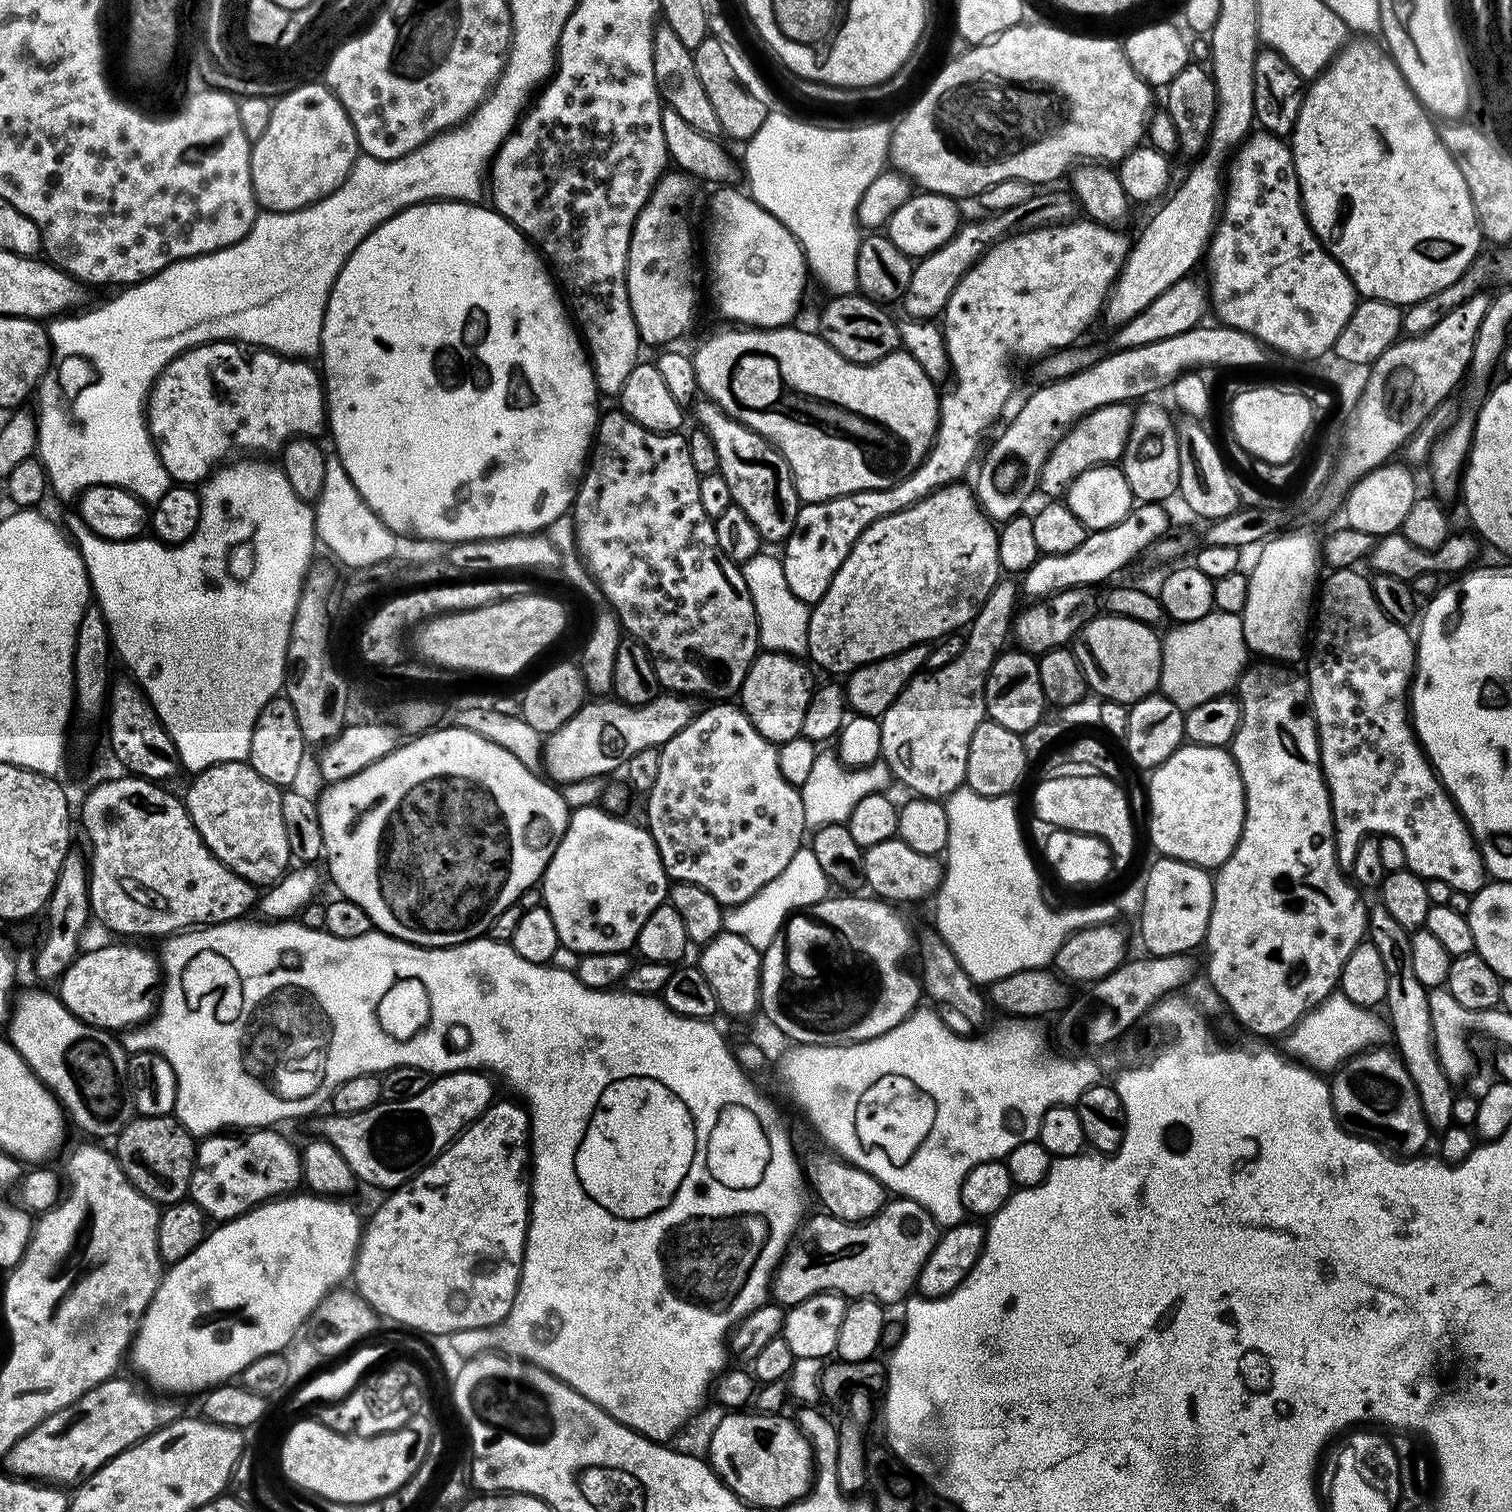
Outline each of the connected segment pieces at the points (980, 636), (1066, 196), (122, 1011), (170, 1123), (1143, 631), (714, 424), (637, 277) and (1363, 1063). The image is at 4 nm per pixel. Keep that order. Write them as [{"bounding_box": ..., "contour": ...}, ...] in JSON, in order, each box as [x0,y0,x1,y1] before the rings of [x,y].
[{"bounding_box":[879,578,1021,789],"contour":[[[1002,578],[994,586],[994,590],[986,598],[986,602],[981,606],[980,612],[976,615],[972,633],[967,633],[964,641],[964,648],[946,666],[935,670],[925,671],[923,674],[915,675],[908,684],[898,694],[892,705],[879,717],[880,728],[880,750],[879,755],[883,763],[888,765],[893,777],[897,781],[901,780],[901,785],[908,789],[914,784],[914,774],[924,774],[924,772],[944,772],[944,752],[956,750],[962,758],[962,754],[967,754],[970,750],[970,742],[980,723],[986,718],[984,711],[984,684],[988,681],[988,671],[992,668],[992,662],[998,653],[1005,647],[1004,639],[1010,636],[1010,625],[1018,612],[1016,595],[1020,596],[1021,585],[1016,584],[1008,578]]]},{"bounding_box":[902,191,1078,320],"contour":[[[1071,191],[1048,192],[1045,196],[1033,194],[1024,204],[1007,208],[1005,212],[985,215],[985,220],[972,220],[961,223],[956,233],[938,250],[928,256],[921,256],[915,261],[910,284],[906,286],[902,297],[904,316],[913,320],[929,320],[939,317],[948,305],[950,294],[958,282],[968,273],[969,268],[980,259],[989,246],[1003,240],[1005,236],[1015,233],[1023,226],[1025,229],[1038,228],[1046,224],[1067,222],[1077,215],[1078,204]]]},{"bounding_box":[58,943,162,1030],"contour":[[[135,943],[108,944],[105,948],[92,948],[89,952],[81,951],[72,965],[58,977],[60,1000],[82,1022],[95,1028],[109,1030],[131,1030],[147,1021],[158,1007],[158,989],[162,984],[162,965],[155,955],[144,948],[135,948]]]},{"bounding_box":[114,1116,197,1206],"contour":[[[141,1116],[136,1120],[129,1119],[119,1129],[115,1137],[114,1155],[120,1163],[125,1178],[132,1183],[140,1193],[153,1200],[157,1206],[177,1204],[188,1196],[188,1187],[192,1171],[196,1165],[197,1141],[192,1133],[184,1129],[184,1125],[170,1116]]]},{"bounding_box":[1074,614,1162,706],"contour":[[[1100,614],[1089,620],[1074,640],[1076,660],[1089,689],[1105,696],[1102,697],[1105,701],[1120,706],[1128,706],[1143,696],[1153,695],[1160,682],[1162,640],[1152,632],[1149,625],[1126,616]]]},{"bounding_box":[692,398,802,541],"contour":[[[706,398],[701,401],[697,401],[692,410],[696,412],[701,429],[714,442],[718,475],[726,478],[726,486],[730,486],[732,504],[745,511],[746,518],[755,526],[761,541],[787,541],[796,525],[802,501],[796,493],[786,458],[762,434],[727,416],[712,401]]]},{"bounding_box":[626,204,696,346],"contour":[[[644,204],[642,206],[642,210],[638,214],[638,218],[636,219],[636,225],[632,228],[632,237],[630,238],[630,250],[628,251],[628,269],[626,270],[626,286],[628,287],[628,297],[630,298],[630,310],[634,314],[634,322],[638,326],[638,334],[640,335],[641,341],[645,345],[648,344],[664,344],[660,346],[668,346],[671,340],[676,340],[679,336],[684,336],[688,332],[688,327],[692,324],[692,319],[696,316],[696,284],[692,281],[692,220],[688,215],[690,214],[689,205],[685,205],[681,208],[664,208],[664,204],[660,204],[660,208],[656,208],[656,204]]]},{"bounding_box":[1331,1046,1430,1158],"contour":[[[1376,1046],[1362,1051],[1331,1073],[1332,1109],[1338,1118],[1352,1116],[1351,1127],[1363,1140],[1379,1144],[1397,1157],[1412,1158],[1423,1153],[1420,1151],[1428,1144],[1430,1121],[1424,1114],[1418,1090],[1404,1061],[1395,1051],[1387,1052],[1386,1049]]]}]

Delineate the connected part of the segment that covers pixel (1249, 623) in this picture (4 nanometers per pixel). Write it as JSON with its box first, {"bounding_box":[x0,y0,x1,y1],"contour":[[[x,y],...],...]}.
{"bounding_box":[1239,532,1322,662],"contour":[[[1308,532],[1280,535],[1273,535],[1259,549],[1260,557],[1248,576],[1246,606],[1239,617],[1249,653],[1256,655],[1257,652],[1260,655],[1257,657],[1272,662],[1296,662],[1292,660],[1298,659],[1300,655],[1303,657],[1306,652],[1304,627],[1310,624],[1310,609],[1318,588],[1316,563],[1321,563],[1322,548],[1318,542],[1316,545],[1315,538]]]}

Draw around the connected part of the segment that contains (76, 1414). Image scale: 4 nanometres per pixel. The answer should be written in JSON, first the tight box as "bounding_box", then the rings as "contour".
{"bounding_box":[2,1379,182,1486],"contour":[[[120,1379],[103,1380],[70,1406],[46,1417],[2,1457],[2,1464],[8,1467],[5,1469],[17,1478],[33,1482],[76,1486],[127,1448],[181,1419],[182,1412],[172,1401],[175,1399],[156,1401],[157,1397],[147,1387],[139,1388],[132,1380]]]}

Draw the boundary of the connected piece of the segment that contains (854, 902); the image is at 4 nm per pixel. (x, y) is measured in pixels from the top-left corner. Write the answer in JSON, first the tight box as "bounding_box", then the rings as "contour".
{"bounding_box":[760,894,922,1045],"contour":[[[844,894],[841,900],[825,898],[816,904],[811,904],[803,910],[796,910],[785,919],[780,925],[776,936],[767,948],[763,949],[760,958],[760,1008],[768,1015],[768,1020],[784,1036],[789,1036],[796,1044],[816,1044],[816,1045],[836,1045],[836,1044],[857,1044],[863,1040],[873,1040],[882,1034],[889,1032],[904,1021],[910,1013],[915,1012],[922,1000],[922,984],[912,972],[904,969],[904,959],[908,956],[908,951],[913,951],[914,936],[908,929],[908,924],[904,921],[904,916],[899,907],[885,902],[879,898],[867,900],[864,896]]]}

